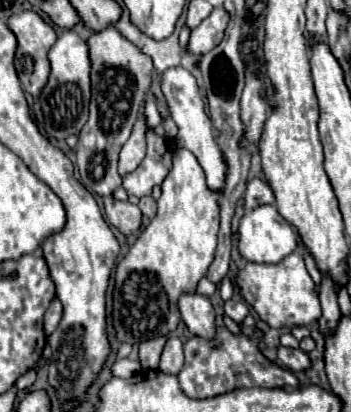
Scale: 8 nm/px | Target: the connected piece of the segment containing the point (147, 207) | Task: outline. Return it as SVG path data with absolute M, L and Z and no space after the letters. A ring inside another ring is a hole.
M144 196L144 198L140 198L138 208L142 210L142 214L144 214L144 216L154 218L154 212L156 212L156 200L154 200L152 196Z

